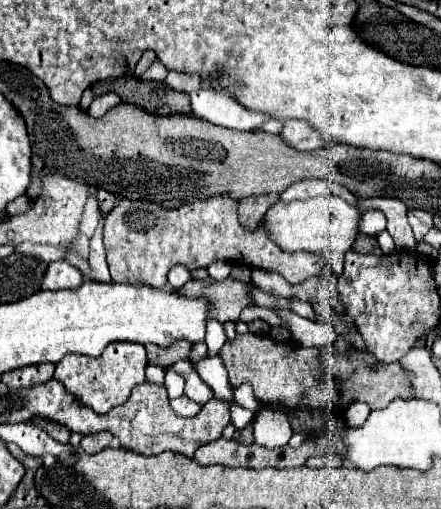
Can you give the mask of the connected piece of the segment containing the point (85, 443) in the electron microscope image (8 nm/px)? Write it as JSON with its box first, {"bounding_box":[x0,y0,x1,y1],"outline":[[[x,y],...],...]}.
{"bounding_box":[80,431,114,453],"outline":[[[106,431],[102,433],[92,433],[92,435],[84,435],[82,441],[80,441],[80,447],[86,449],[88,453],[98,453],[106,447],[112,447],[114,445],[114,437]]]}

